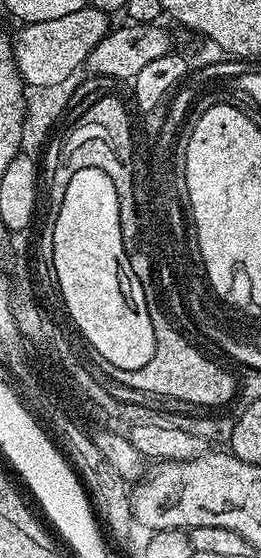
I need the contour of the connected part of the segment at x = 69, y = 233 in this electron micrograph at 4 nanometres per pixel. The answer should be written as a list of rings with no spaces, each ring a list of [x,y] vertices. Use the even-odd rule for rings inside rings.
[[[93,167],[87,173],[81,173],[80,183],[72,183],[72,199],[64,199],[64,218],[53,228],[50,241],[54,283],[58,295],[70,308],[70,316],[80,327],[85,327],[85,335],[96,343],[99,350],[109,354],[108,359],[133,369],[142,369],[142,365],[154,357],[156,342],[155,328],[150,323],[150,313],[146,305],[146,293],[134,277],[134,269],[130,269],[130,261],[126,257],[126,249],[122,245],[122,229],[120,228],[120,212],[115,207],[112,183],[109,178],[97,173]]]

